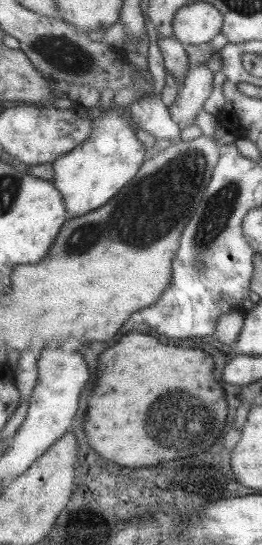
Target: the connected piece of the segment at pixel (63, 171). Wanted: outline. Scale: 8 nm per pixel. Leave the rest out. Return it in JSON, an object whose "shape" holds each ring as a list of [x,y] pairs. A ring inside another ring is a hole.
{"shape":[[[124,108],[101,110],[91,123],[89,138],[51,162],[52,183],[61,194],[69,217],[88,214],[106,204],[135,176],[146,149],[135,136],[135,128]]]}

